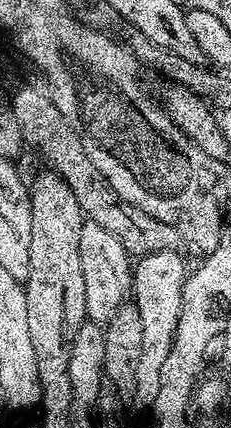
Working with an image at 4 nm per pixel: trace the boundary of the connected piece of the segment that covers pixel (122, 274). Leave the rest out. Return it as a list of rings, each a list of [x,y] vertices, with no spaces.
[[[85,220],[82,227],[82,239],[78,239],[78,256],[82,259],[82,279],[86,283],[87,320],[101,327],[107,326],[112,316],[121,305],[129,300],[132,291],[133,262],[126,247],[118,243],[106,227],[98,227],[98,223]]]

